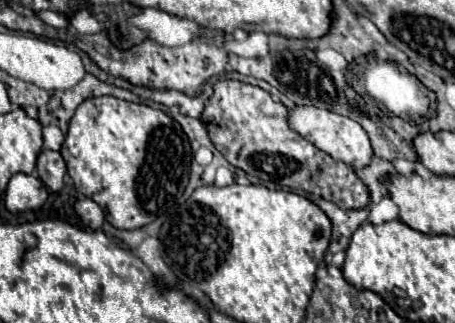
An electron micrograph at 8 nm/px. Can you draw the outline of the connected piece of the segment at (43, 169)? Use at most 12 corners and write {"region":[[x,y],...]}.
{"region":[[42,150],[36,172],[52,190],[60,192],[66,162],[60,152]]}

